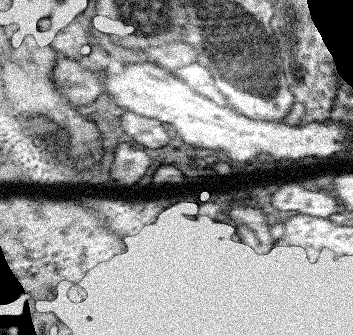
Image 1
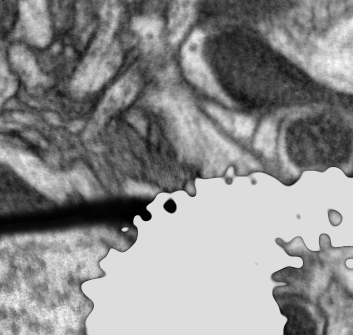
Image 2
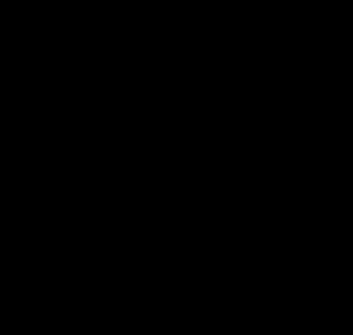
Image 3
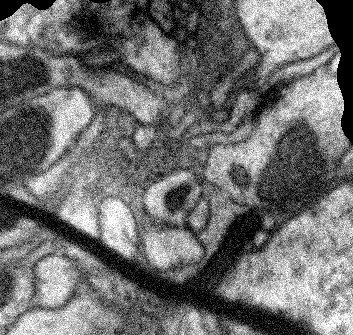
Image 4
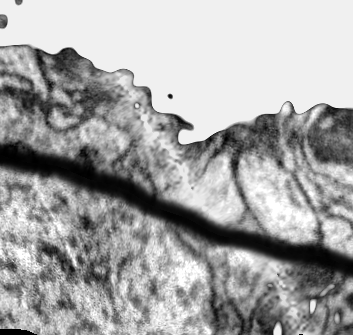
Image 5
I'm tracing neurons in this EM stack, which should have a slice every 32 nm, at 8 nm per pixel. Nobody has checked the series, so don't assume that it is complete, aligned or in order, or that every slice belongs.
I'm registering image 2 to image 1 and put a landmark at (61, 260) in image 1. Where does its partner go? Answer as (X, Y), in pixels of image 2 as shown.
(79, 273)

